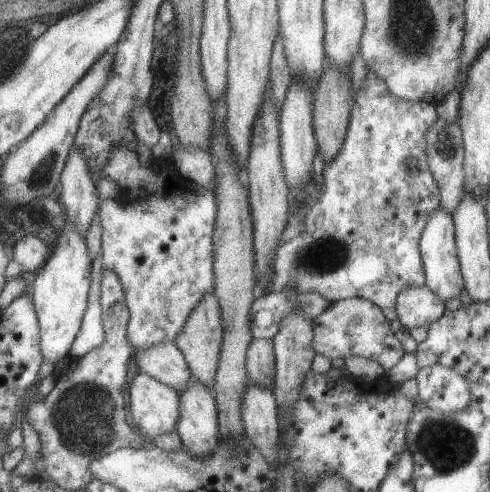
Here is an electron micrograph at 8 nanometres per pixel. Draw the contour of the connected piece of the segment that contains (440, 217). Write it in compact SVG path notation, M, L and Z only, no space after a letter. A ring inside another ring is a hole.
M437 206L437 210L431 212L429 218L427 218L427 222L425 222L423 230L421 230L421 236L419 236L417 246L424 270L424 284L443 302L449 300L449 298L458 297L459 292L464 288L456 255L457 249L455 248L454 234L455 229L452 216L445 208Z

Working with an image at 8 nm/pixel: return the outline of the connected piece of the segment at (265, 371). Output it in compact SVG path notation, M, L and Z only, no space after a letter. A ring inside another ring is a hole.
M252 338L245 354L248 380L261 388L273 391L275 359L272 339Z

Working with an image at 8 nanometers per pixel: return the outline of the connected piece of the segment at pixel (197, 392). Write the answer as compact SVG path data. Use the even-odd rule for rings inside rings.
M189 380L189 386L179 395L179 420L175 431L182 446L197 458L207 458L217 448L220 438L216 402L211 388L197 380Z

